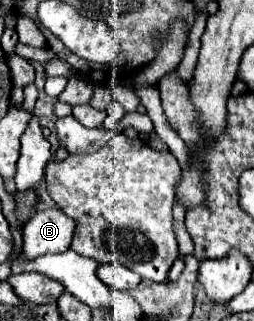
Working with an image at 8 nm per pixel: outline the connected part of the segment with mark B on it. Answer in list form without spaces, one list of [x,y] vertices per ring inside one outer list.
[[[60,209],[38,211],[24,225],[22,255],[36,259],[48,253],[62,253],[70,247],[74,235],[74,221]]]

